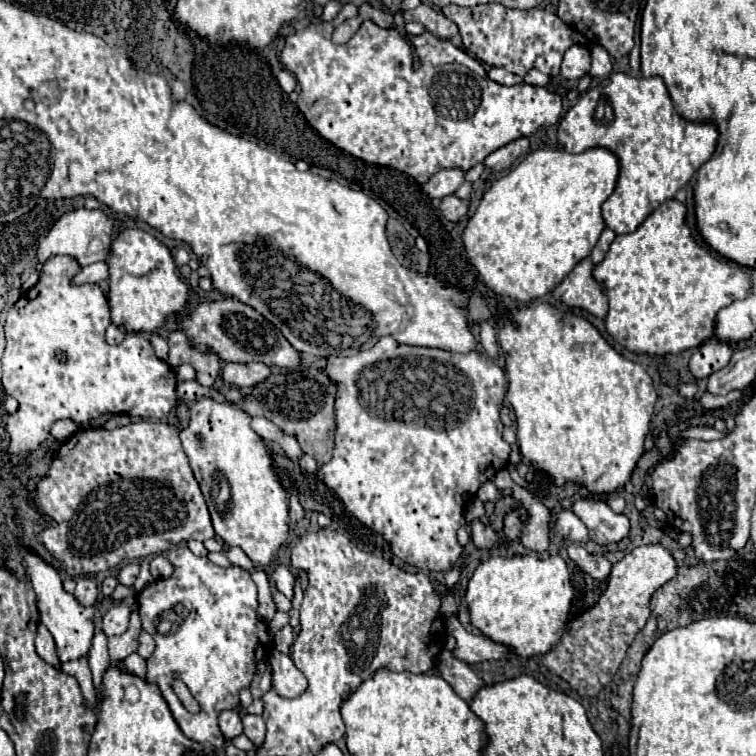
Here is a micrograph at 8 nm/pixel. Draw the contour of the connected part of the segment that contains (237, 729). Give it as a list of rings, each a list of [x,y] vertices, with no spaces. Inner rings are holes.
[[[222,710],[218,716],[218,722],[226,740],[232,740],[234,736],[242,734],[242,720],[236,710]]]

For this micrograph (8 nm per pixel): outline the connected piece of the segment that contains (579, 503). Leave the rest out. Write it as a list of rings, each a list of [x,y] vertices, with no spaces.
[[[580,498],[572,504],[572,512],[586,524],[590,540],[596,544],[620,542],[630,532],[626,514],[616,514],[604,500]]]

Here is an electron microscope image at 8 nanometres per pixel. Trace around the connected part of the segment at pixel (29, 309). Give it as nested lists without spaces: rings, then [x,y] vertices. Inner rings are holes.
[[[52,256],[48,258],[42,268],[40,268],[40,278],[36,282],[34,288],[30,288],[26,294],[20,296],[20,300],[8,310],[8,318],[6,318],[6,350],[4,350],[4,358],[2,358],[2,386],[6,390],[8,396],[14,396],[18,402],[20,402],[20,408],[16,414],[10,414],[8,416],[8,422],[6,422],[6,432],[10,434],[10,444],[6,448],[6,454],[8,454],[8,460],[2,464],[4,472],[12,472],[12,468],[16,466],[22,466],[26,464],[28,456],[50,436],[50,426],[56,422],[56,420],[62,420],[62,418],[72,418],[74,422],[78,422],[80,426],[84,426],[88,420],[92,418],[98,418],[106,412],[110,414],[128,414],[132,418],[140,416],[144,420],[160,420],[164,416],[168,416],[168,412],[172,410],[172,406],[176,404],[176,372],[164,362],[160,360],[156,354],[154,354],[154,348],[150,344],[148,338],[144,338],[142,334],[139,333],[129,333],[125,337],[123,343],[120,346],[110,346],[104,338],[104,332],[106,332],[106,326],[108,326],[108,316],[110,316],[110,304],[108,304],[108,298],[106,298],[106,292],[98,286],[98,284],[72,284],[72,276],[76,276],[80,272],[80,264],[76,258],[72,256]]]

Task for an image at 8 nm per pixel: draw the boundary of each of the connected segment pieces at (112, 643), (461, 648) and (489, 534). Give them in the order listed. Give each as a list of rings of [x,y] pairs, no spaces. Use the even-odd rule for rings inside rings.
[[[132,608],[132,612],[130,612],[130,628],[120,636],[108,638],[108,650],[110,650],[110,660],[112,662],[118,662],[118,660],[122,660],[122,658],[136,652],[138,630],[140,630],[140,617],[138,610]]]
[[[456,616],[446,618],[446,630],[448,634],[456,638],[456,648],[452,650],[454,658],[466,664],[476,664],[484,660],[500,660],[502,656],[510,656],[510,650],[506,646],[496,644],[486,636],[476,636],[466,632]]]
[[[476,520],[472,524],[472,542],[476,544],[476,548],[490,550],[494,544],[500,542],[500,538],[498,538],[498,534],[488,524],[482,524],[480,520]]]

